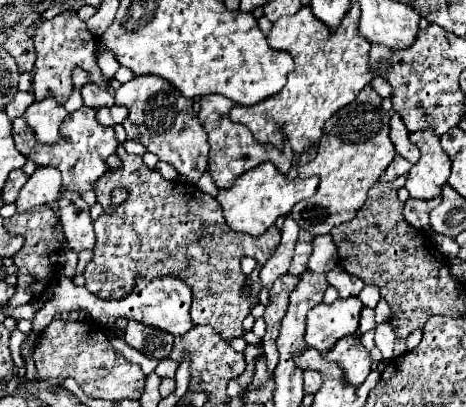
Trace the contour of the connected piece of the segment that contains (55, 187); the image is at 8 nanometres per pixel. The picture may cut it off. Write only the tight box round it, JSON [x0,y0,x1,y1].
[16,167,62,213]

